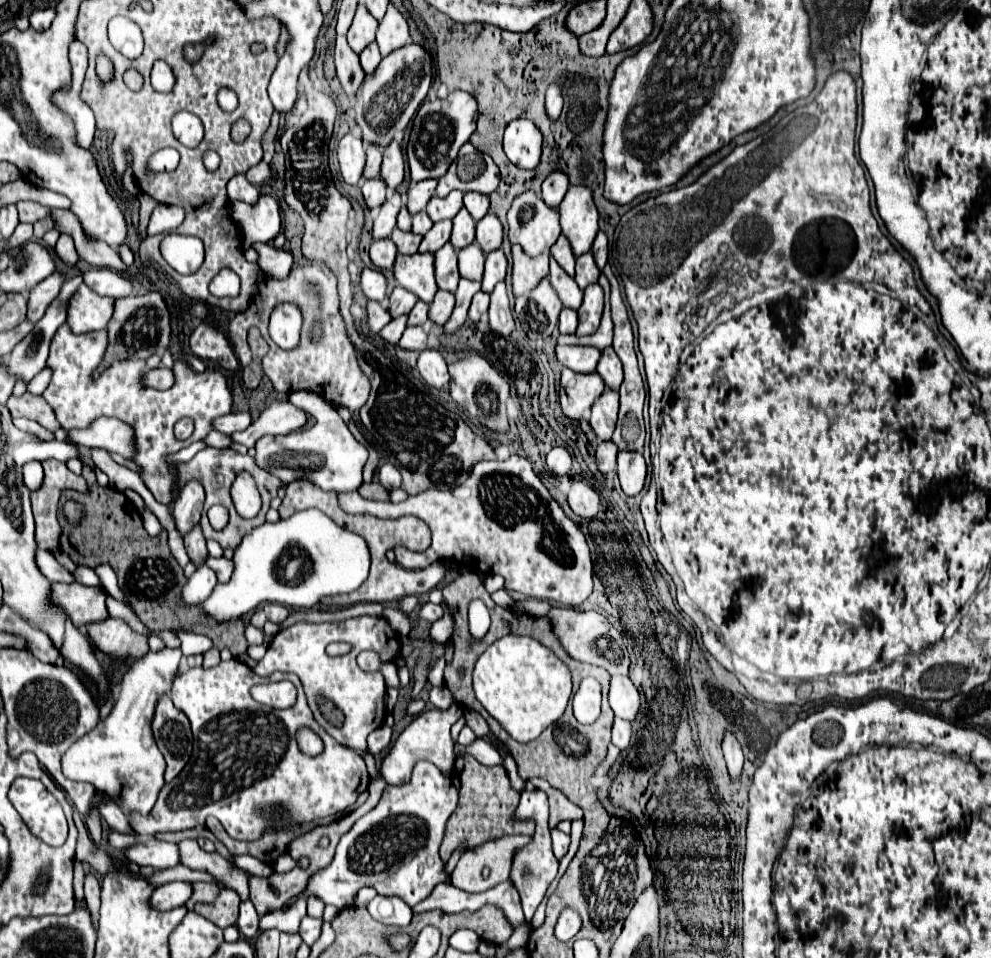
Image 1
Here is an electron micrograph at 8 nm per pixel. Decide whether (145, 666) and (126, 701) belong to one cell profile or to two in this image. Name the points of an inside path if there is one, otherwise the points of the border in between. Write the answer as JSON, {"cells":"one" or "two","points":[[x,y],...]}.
{"cells":"one","points":[[135,684]]}

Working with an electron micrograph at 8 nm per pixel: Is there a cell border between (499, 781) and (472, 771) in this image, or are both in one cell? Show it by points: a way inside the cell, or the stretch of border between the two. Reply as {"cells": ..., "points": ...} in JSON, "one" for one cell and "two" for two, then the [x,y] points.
{"cells":"one","points":[[481,790]]}

